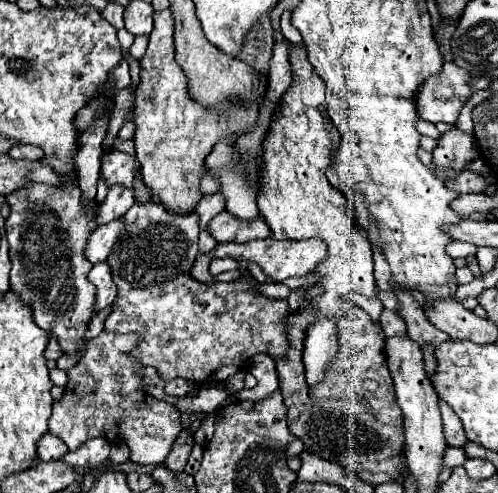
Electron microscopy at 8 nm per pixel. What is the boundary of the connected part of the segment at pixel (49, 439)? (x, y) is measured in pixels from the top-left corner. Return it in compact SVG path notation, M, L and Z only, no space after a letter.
M46 433L40 441L38 441L38 457L40 461L52 461L52 459L62 459L68 453L68 447L64 445L64 441L60 441L58 437Z

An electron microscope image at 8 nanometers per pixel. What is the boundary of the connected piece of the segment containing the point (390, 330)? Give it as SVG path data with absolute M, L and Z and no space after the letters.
M384 309L382 317L380 317L380 325L382 325L382 331L384 331L384 337L386 337L386 339L398 337L398 335L406 335L404 321L402 321L396 313L392 313L392 311L388 311L388 309Z

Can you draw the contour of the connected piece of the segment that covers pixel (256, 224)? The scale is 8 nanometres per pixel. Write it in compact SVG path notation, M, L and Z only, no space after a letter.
M218 213L210 223L208 223L210 233L218 243L224 241L236 241L236 243L248 243L252 239L266 239L270 237L270 227L264 221L262 215L258 215L252 221L244 221L232 213Z

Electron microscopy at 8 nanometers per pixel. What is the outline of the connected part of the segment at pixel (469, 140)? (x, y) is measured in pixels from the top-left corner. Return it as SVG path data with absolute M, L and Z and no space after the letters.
M452 127L448 133L444 133L438 139L438 147L432 151L434 155L434 163L442 169L436 169L434 173L438 177L446 177L448 169L458 169L462 171L464 165L476 157L480 157L478 145L476 145L476 137L474 133L464 133L458 127Z

